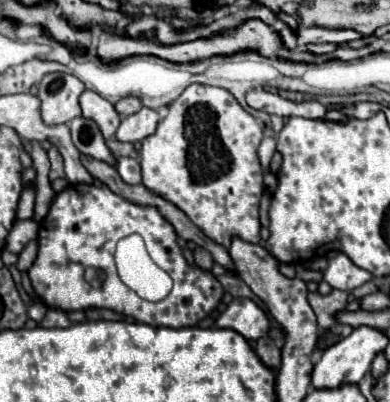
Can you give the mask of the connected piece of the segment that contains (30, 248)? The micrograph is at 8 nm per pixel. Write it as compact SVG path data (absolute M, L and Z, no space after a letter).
M31 241L25 246L23 251L19 254L16 266L21 272L27 271L34 263L37 255L37 250L37 241Z

